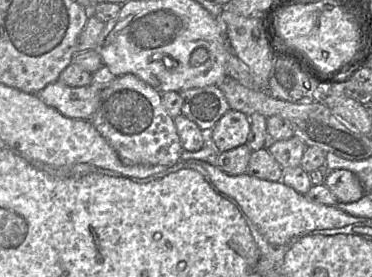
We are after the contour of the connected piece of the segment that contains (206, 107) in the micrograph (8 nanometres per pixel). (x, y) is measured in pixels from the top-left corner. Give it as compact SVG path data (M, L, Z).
M216 85L187 89L178 93L183 98L181 113L206 133L230 109L225 95Z

